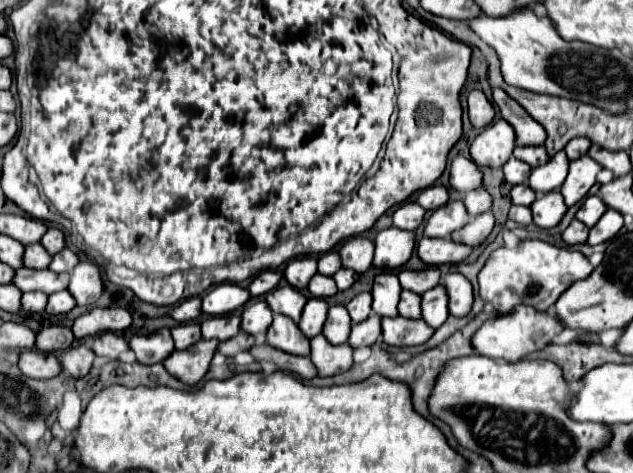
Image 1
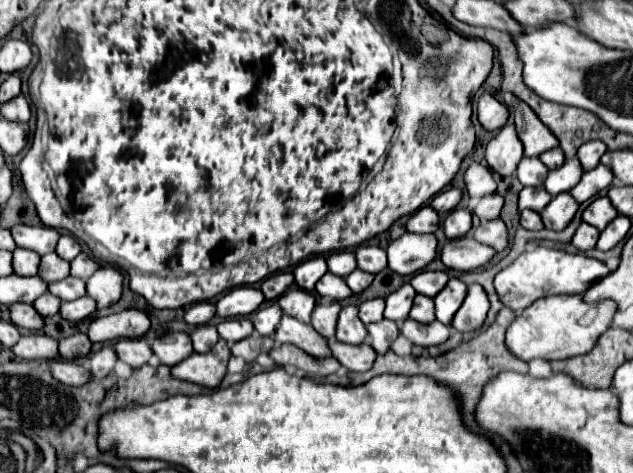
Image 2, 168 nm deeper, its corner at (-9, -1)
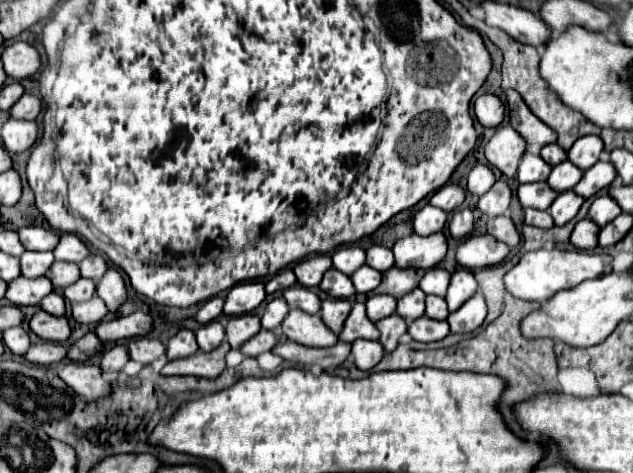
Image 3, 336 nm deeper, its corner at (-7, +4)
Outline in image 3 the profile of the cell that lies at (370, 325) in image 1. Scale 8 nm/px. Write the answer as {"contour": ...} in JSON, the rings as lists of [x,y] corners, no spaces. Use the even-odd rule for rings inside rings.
{"contour":[[[392,313],[390,317],[380,319],[380,323],[376,323],[376,327],[380,331],[380,339],[378,341],[382,343],[382,347],[384,347],[386,353],[390,353],[390,351],[396,349],[398,337],[404,335],[406,329],[408,329],[406,321],[400,315],[396,315],[396,313]]]}

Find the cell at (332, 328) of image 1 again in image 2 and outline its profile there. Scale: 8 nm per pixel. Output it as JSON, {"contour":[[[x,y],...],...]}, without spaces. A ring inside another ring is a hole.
{"contour":[[[358,306],[342,308],[336,338],[346,344],[362,344],[368,338],[366,324],[358,318]]]}

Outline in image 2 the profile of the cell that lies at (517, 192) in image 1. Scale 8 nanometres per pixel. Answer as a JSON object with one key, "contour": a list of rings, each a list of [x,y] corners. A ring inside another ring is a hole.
{"contour":[[[536,186],[536,188],[524,188],[520,192],[520,210],[534,210],[534,212],[542,212],[548,204],[550,204],[552,196],[544,190],[544,186]]]}

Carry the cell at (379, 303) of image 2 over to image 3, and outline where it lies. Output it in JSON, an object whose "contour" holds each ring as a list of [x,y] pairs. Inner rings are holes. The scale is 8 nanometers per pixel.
{"contour":[[[374,295],[366,301],[366,311],[370,321],[380,321],[388,315],[392,315],[396,309],[396,299],[392,295]]]}

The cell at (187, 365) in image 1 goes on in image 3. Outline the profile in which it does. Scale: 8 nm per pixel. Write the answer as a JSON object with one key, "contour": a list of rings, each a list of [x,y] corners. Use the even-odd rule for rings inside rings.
{"contour":[[[226,341],[220,343],[214,351],[198,351],[196,355],[174,359],[164,365],[160,371],[162,375],[196,375],[204,379],[216,379],[226,369],[226,353],[230,351],[230,345]]]}

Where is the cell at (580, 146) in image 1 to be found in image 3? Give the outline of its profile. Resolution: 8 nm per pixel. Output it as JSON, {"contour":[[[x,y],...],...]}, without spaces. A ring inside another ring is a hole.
{"contour":[[[588,135],[588,137],[580,137],[572,149],[568,151],[568,159],[580,167],[582,171],[586,171],[588,167],[592,167],[594,163],[598,163],[600,153],[604,149],[604,143],[598,135]]]}

